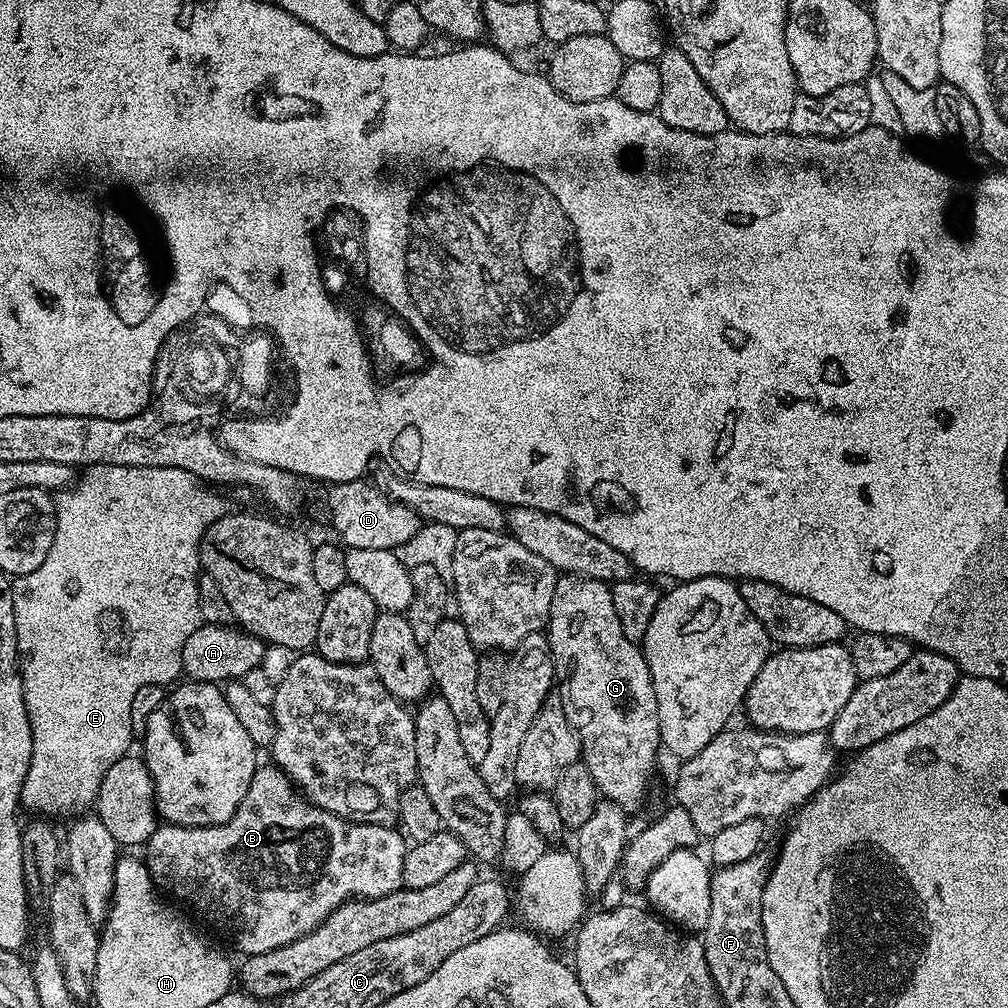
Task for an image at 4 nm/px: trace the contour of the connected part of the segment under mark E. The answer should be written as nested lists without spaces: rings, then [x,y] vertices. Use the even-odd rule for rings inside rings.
[[[94,464],[85,467],[79,473],[80,481],[71,488],[65,487],[63,491],[55,497],[56,505],[56,533],[54,534],[54,542],[50,542],[50,554],[46,554],[46,558],[42,562],[42,566],[38,566],[38,570],[30,570],[30,574],[22,574],[15,577],[11,581],[12,586],[12,605],[14,606],[14,626],[16,627],[16,650],[18,656],[18,675],[22,686],[24,687],[24,701],[26,702],[26,710],[28,711],[28,721],[30,722],[30,730],[32,731],[32,757],[28,767],[28,773],[24,778],[24,785],[20,791],[20,803],[26,809],[33,808],[33,813],[48,814],[44,812],[72,812],[79,813],[81,810],[88,810],[95,805],[96,796],[100,792],[102,786],[102,778],[106,778],[106,770],[110,770],[110,766],[114,766],[114,762],[118,762],[118,758],[129,755],[128,748],[134,743],[132,735],[132,723],[130,722],[130,702],[134,702],[134,694],[138,694],[138,690],[142,690],[142,686],[147,684],[163,684],[167,685],[168,680],[179,681],[182,676],[182,646],[186,642],[186,638],[190,638],[190,634],[194,634],[194,630],[199,628],[202,623],[200,617],[200,584],[196,581],[196,575],[201,575],[200,566],[200,543],[204,537],[204,531],[207,530],[214,522],[218,522],[218,518],[228,515],[230,505],[224,496],[219,496],[215,492],[215,487],[209,486],[205,481],[198,479],[197,476],[191,476],[186,470],[181,468],[127,468],[126,466],[114,466],[113,464]]]

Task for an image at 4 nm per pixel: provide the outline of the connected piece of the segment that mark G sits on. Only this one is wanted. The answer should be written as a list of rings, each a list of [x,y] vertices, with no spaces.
[[[561,575],[554,586],[546,635],[552,660],[556,663],[558,695],[568,721],[580,737],[582,763],[590,770],[599,795],[616,801],[625,813],[632,814],[648,792],[648,783],[656,772],[656,759],[662,753],[660,723],[646,658],[638,645],[622,634],[622,622],[618,622],[618,614],[614,612],[611,587],[602,580]]]

